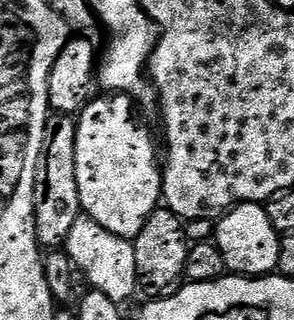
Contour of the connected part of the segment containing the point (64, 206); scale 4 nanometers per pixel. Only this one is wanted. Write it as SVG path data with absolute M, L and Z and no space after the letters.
M53 113L48 119L40 163L34 184L34 212L36 213L36 241L44 248L60 248L67 243L74 220L82 216L78 196L78 176L74 173L74 144L77 119L71 114Z

